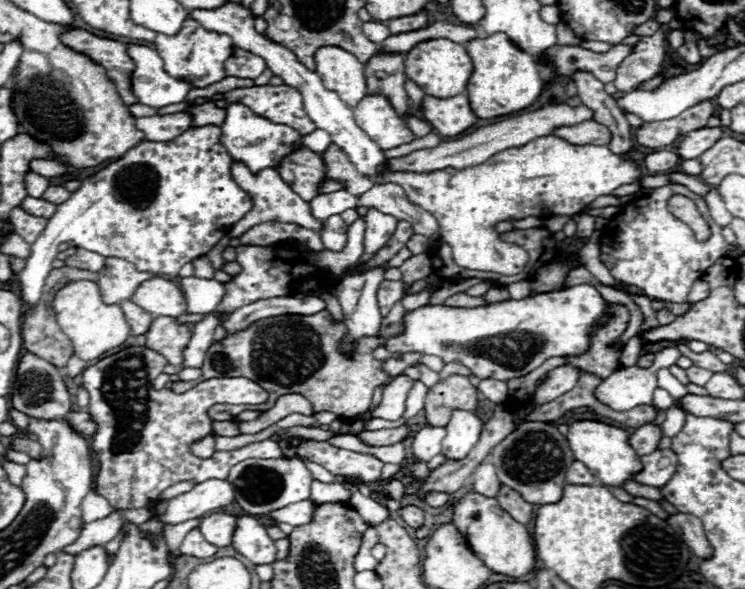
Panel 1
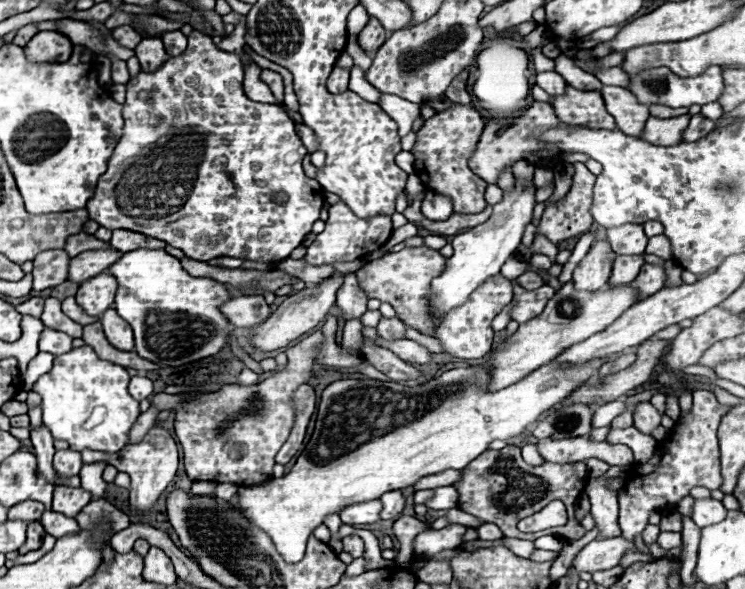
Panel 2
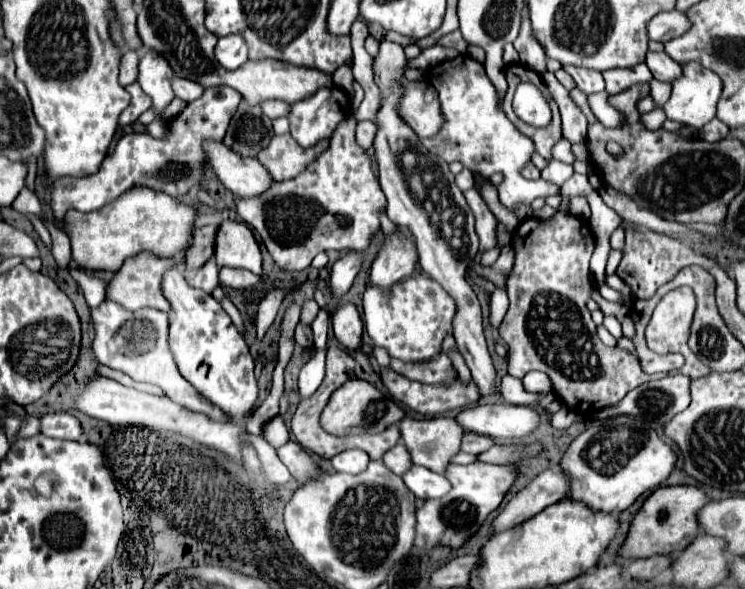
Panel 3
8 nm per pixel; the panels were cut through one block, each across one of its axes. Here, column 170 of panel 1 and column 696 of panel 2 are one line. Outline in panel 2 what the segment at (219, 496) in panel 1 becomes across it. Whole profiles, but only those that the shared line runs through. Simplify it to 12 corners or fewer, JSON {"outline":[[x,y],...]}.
{"outline":[[714,498],[694,500],[692,520],[704,528],[726,518]]}

